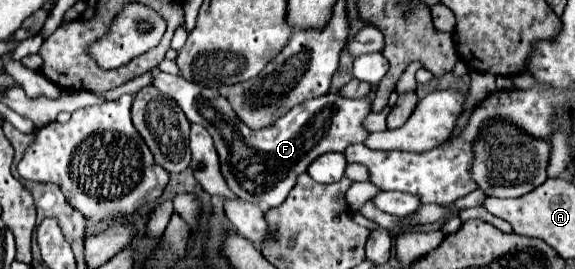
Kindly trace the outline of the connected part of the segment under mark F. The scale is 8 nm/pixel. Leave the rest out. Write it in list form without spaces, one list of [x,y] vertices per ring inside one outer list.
[[[154,71],[154,87],[162,95],[172,97],[190,123],[198,123],[208,129],[220,155],[220,171],[228,187],[238,199],[256,203],[260,209],[280,205],[288,197],[298,175],[306,173],[308,165],[318,155],[328,151],[344,151],[348,145],[364,143],[368,137],[362,129],[364,117],[372,111],[372,103],[368,99],[346,99],[338,93],[328,93],[300,103],[272,125],[252,131],[236,117],[234,109],[228,105],[228,99],[212,87],[196,85],[184,77],[162,71]]]

